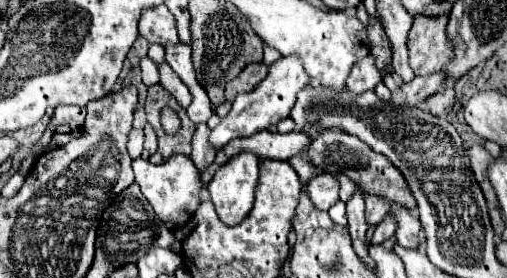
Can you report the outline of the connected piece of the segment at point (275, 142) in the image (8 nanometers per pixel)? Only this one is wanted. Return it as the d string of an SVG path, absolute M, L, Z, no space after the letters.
M260 130L258 134L252 134L250 138L236 138L234 142L228 142L222 150L218 150L212 166L200 172L202 184L206 186L220 166L224 166L230 158L242 152L256 154L260 160L290 160L302 154L310 146L310 142L312 138L298 130L288 132L288 134L278 134L278 132L272 134L268 130Z

